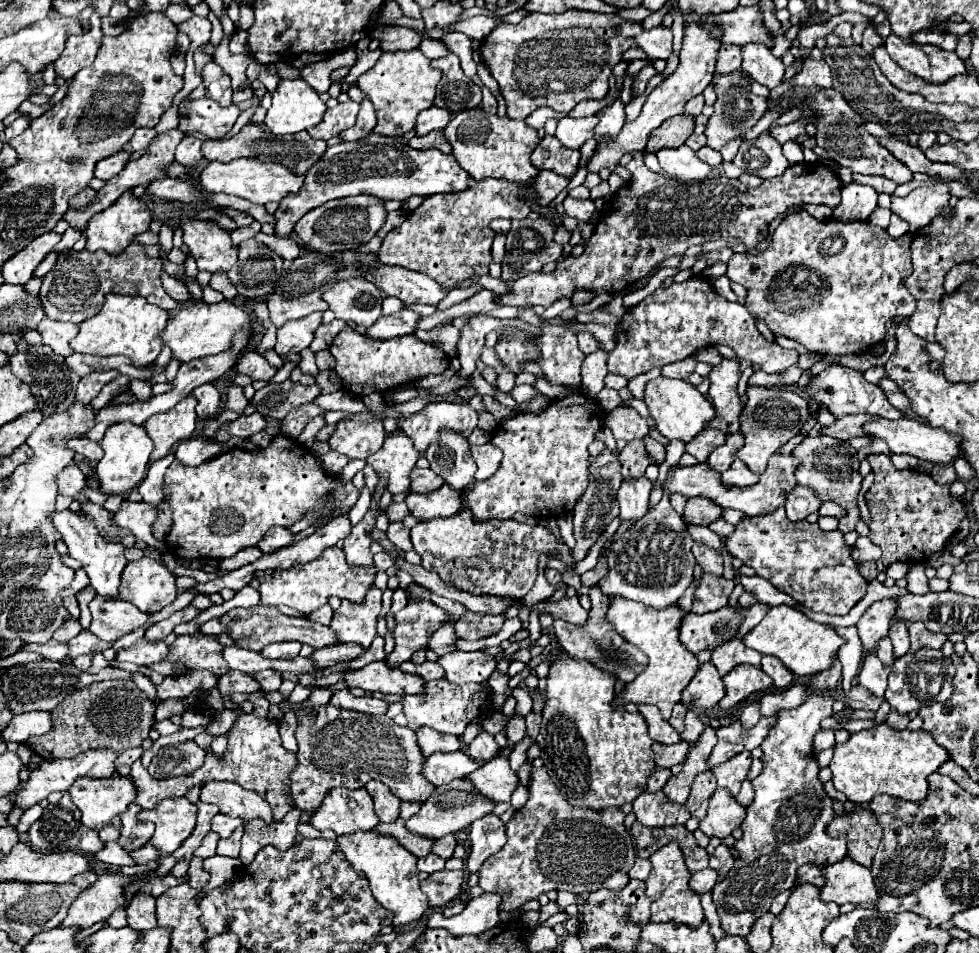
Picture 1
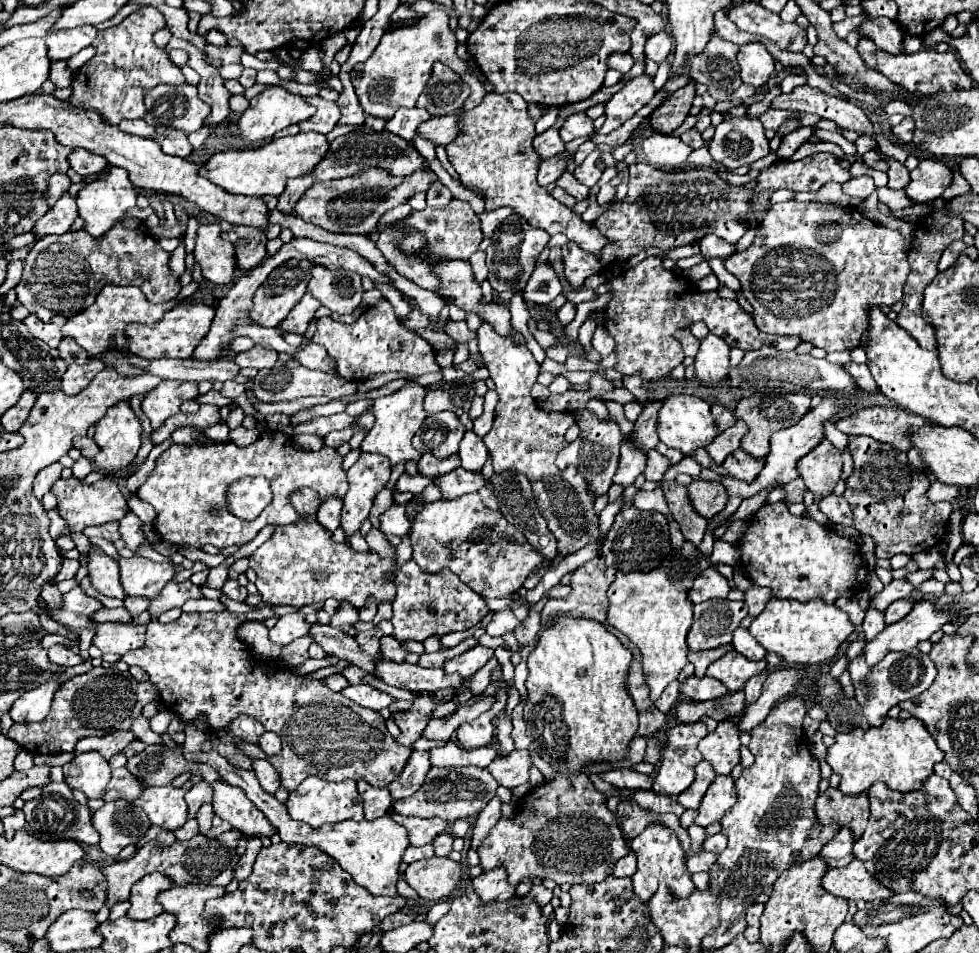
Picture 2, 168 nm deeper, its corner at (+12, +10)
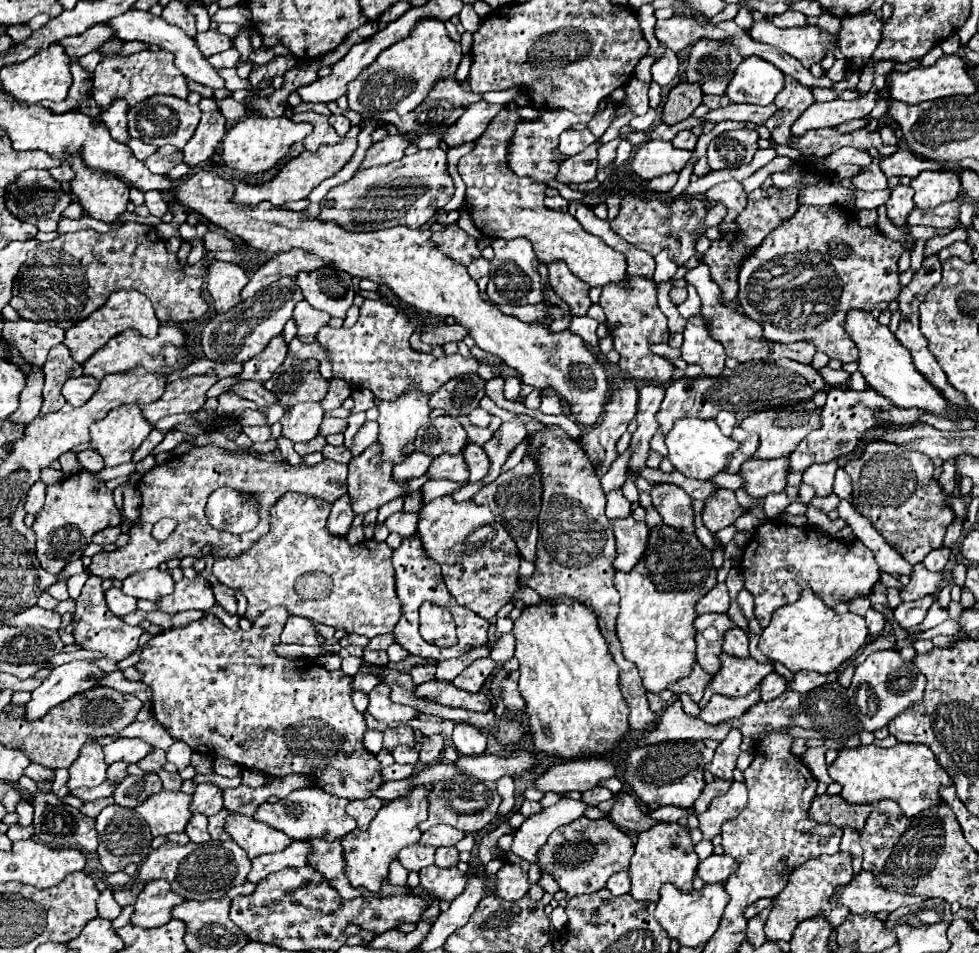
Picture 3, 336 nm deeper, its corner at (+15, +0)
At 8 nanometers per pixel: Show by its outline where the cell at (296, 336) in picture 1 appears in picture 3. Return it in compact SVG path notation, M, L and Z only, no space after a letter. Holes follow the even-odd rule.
M301 300L297 306L295 306L295 312L293 312L293 318L297 320L297 326L299 326L299 334L297 338L301 342L315 342L317 340L317 332L327 326L327 322L331 320L331 316L327 312L321 312L317 308L313 308L307 300Z

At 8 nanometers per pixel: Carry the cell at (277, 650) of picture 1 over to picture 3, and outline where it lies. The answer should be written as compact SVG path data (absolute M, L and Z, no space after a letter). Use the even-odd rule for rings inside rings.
M289 616L285 630L281 634L283 644L309 644L309 646L321 646L325 638L317 636L317 628L311 620L305 620L303 616Z

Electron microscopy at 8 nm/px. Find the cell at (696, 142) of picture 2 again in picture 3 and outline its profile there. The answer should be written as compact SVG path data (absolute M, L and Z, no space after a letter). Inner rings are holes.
M683 130L683 132L679 132L671 142L673 142L673 146L677 146L677 148L693 150L693 148L695 148L695 142L697 142L697 136L695 136L691 130Z

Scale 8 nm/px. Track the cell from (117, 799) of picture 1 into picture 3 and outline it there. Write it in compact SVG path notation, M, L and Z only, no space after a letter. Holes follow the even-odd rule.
M87 740L79 752L79 758L71 764L69 768L69 790L75 788L93 788L105 780L107 774L107 764L105 764L105 754L103 746L97 744L95 740Z

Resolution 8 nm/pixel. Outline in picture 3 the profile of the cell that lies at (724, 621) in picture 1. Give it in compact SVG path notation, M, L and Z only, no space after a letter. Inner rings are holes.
M701 614L695 620L697 628L697 664L715 676L721 668L721 644L723 644L723 634L733 628L733 622L729 620L727 614Z

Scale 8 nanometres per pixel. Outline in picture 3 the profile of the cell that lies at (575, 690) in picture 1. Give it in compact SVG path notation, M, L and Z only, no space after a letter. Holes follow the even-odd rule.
M567 596L541 600L539 604L525 606L521 610L521 616L513 622L513 636L517 640L515 658L521 664L519 692L527 702L529 734L535 748L563 758L603 754L611 750L629 730L629 706L619 690L619 666L613 662L605 638L599 632L595 612L579 600Z

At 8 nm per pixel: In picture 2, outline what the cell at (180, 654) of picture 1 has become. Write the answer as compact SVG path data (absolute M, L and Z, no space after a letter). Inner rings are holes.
M260 608L248 614L232 614L228 610L216 614L182 614L178 620L162 624L158 620L148 624L146 642L140 650L130 650L122 656L126 664L136 664L148 672L154 686L160 690L160 698L168 710L182 714L184 720L192 722L196 718L206 718L214 732L228 726L232 718L238 714L254 716L266 730L276 732L282 738L282 752L278 756L266 756L256 744L240 744L240 748L250 754L250 758L266 758L280 774L282 786L288 792L294 792L300 782L308 776L318 776L328 782L342 780L360 780L364 778L368 784L376 788L388 788L390 782L404 770L412 756L412 748L398 744L386 728L386 720L380 712L358 706L356 702L344 698L340 692L332 692L320 680L306 680L304 676L292 676L288 670L278 670L274 678L266 676L266 666L252 658L246 646L236 636L236 624L246 620L266 620L272 616L270 608Z

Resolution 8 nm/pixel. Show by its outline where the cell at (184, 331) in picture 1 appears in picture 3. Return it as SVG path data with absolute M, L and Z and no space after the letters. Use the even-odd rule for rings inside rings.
M161 326L155 338L145 338L137 330L125 330L117 338L111 338L103 348L99 348L89 360L83 362L83 376L93 376L93 378L101 380L107 374L131 370L131 368L137 368L137 366L143 366L143 368L149 368L149 370L161 368L161 364L163 364L161 348L167 342L171 342L175 346L185 346L185 334L177 326Z

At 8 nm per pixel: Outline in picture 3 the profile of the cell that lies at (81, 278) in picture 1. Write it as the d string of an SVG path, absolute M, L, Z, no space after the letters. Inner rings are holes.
M127 222L105 234L79 230L61 234L51 242L41 242L27 254L25 264L17 272L9 304L21 318L47 322L67 330L101 308L113 292L129 288L143 292L153 302L159 322L197 320L209 308L201 298L203 278L187 276L177 254L167 252L165 240L157 230L139 222Z

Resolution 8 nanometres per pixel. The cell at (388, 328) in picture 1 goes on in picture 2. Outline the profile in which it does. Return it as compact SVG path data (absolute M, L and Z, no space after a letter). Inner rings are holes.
M414 306L414 310L404 318L404 320L400 320L408 330L422 330L422 328L426 328L428 326L428 316L426 314L422 314L416 306Z

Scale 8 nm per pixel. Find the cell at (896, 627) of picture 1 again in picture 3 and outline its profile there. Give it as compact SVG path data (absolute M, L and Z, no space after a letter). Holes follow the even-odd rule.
M925 596L925 598L919 598L919 600L915 600L915 602L903 602L899 608L893 610L895 620L899 622L901 628L917 626L917 624L925 618L929 606L931 606L935 600L937 600L935 596Z

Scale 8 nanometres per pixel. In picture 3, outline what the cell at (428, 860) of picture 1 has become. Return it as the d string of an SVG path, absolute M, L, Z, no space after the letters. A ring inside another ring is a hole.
M411 844L407 848L401 848L397 854L399 862L411 872L419 872L425 866L431 866L435 862L435 848L433 846L421 846L421 844Z

